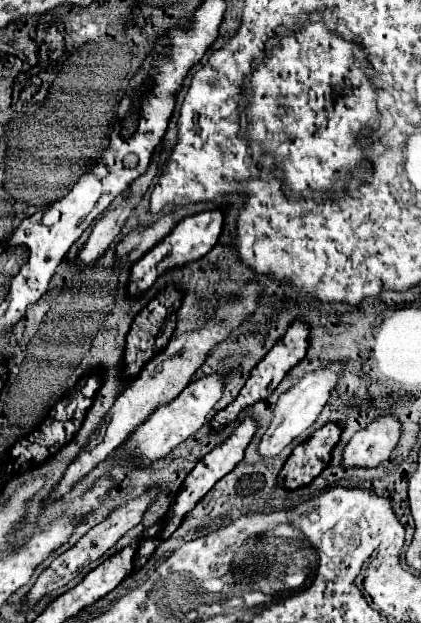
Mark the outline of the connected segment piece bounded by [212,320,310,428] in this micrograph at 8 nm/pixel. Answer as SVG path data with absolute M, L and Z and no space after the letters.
M298 320L298 324L290 324L290 328L286 330L286 334L274 344L274 348L272 348L272 350L260 360L260 364L252 370L252 374L250 374L246 386L242 388L238 400L234 400L234 404L230 404L226 410L218 412L218 414L214 416L214 420L212 420L212 426L214 426L214 428L224 428L228 422L234 422L236 416L238 416L244 408L248 408L248 406L252 406L252 404L256 404L256 402L268 398L268 396L272 394L272 390L274 390L274 388L282 382L282 378L288 374L288 370L290 370L292 366L296 366L296 364L306 356L308 338L310 338L310 326L308 326L304 320Z

